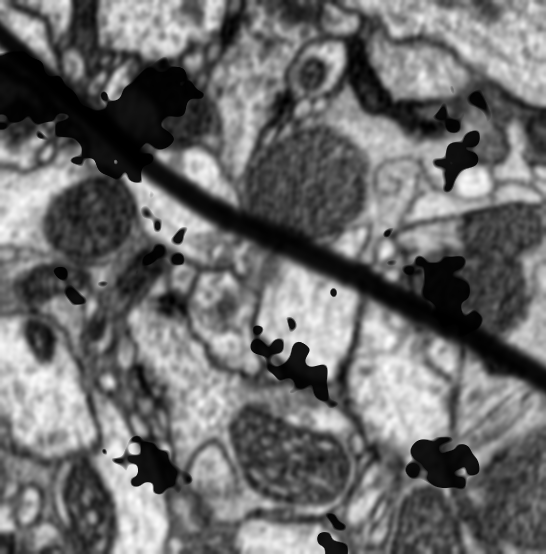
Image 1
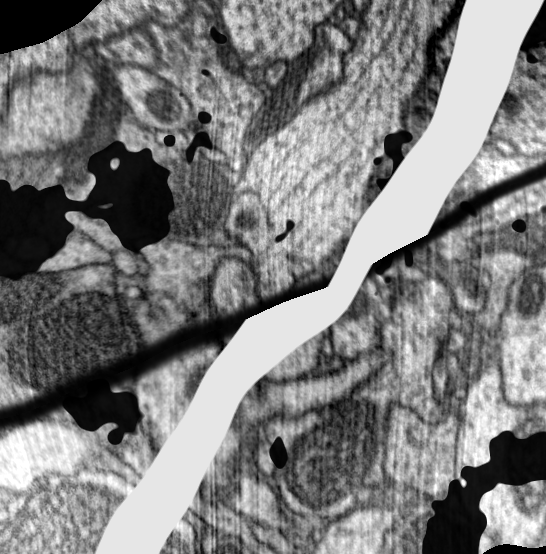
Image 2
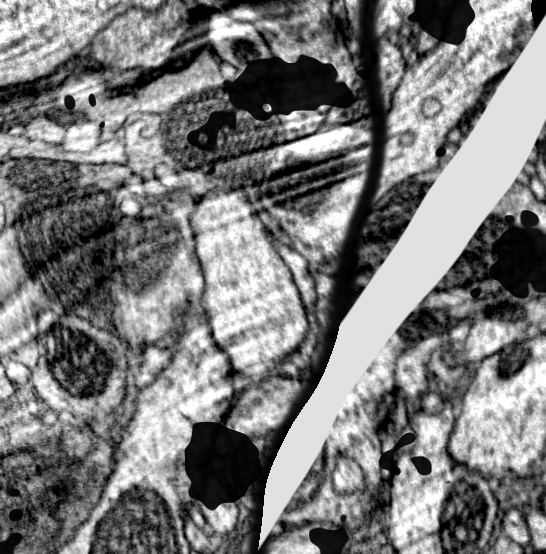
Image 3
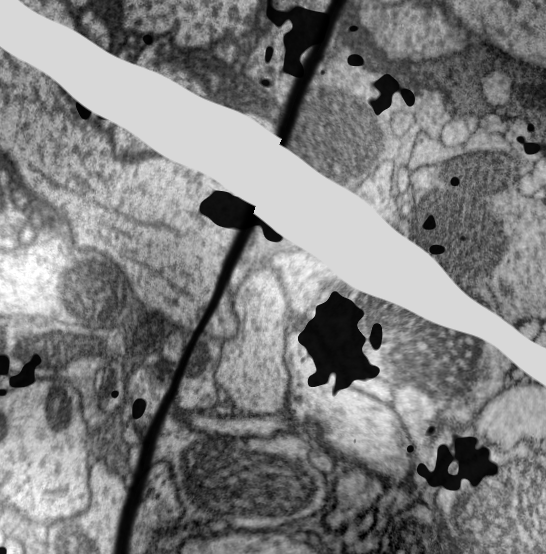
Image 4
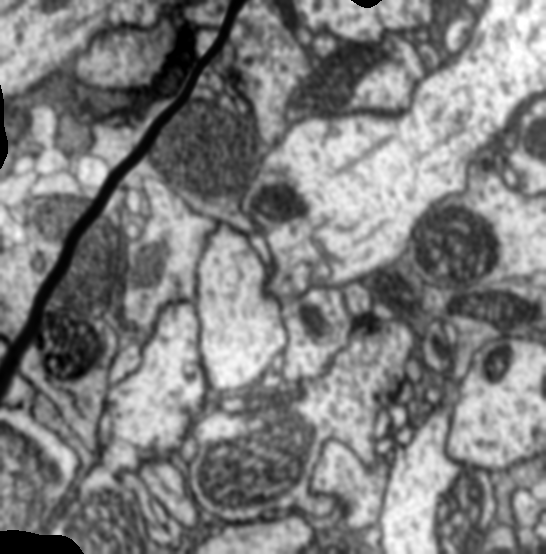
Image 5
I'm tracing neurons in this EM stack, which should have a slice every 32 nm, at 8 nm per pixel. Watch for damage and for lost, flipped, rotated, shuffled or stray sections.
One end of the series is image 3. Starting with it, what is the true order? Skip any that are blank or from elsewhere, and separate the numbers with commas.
3, 1, 5, 4, 2

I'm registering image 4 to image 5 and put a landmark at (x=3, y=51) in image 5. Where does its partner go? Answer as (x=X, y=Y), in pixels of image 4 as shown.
(x=533, y=22)

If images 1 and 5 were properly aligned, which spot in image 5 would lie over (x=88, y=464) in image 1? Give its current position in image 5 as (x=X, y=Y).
(x=460, y=468)

